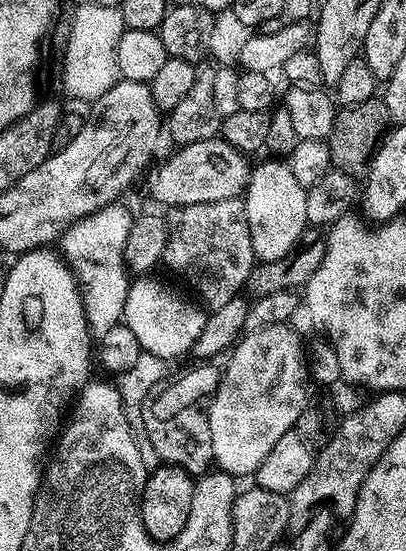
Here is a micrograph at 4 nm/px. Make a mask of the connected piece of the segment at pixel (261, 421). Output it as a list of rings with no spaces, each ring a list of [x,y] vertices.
[[[283,324],[251,330],[245,336],[239,337],[225,359],[227,360],[226,370],[224,366],[220,374],[218,391],[208,403],[212,428],[212,452],[214,462],[221,473],[231,476],[253,475],[254,470],[260,468],[260,460],[264,460],[264,456],[272,452],[276,440],[280,440],[280,436],[291,433],[297,427],[300,412],[306,410],[308,371],[304,342],[298,339],[298,334],[292,327],[293,325]]]

